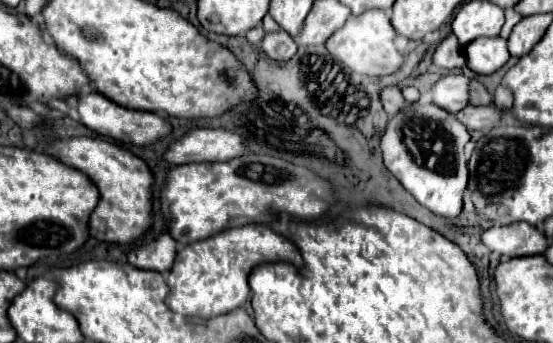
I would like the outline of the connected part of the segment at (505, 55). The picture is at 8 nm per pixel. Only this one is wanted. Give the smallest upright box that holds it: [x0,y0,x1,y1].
[466,39,510,75]

